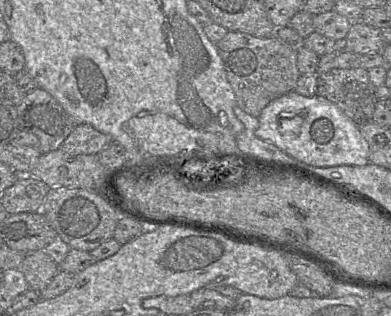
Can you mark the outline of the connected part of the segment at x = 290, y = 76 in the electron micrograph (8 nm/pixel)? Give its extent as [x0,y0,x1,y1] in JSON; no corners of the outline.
[215,31,301,118]

